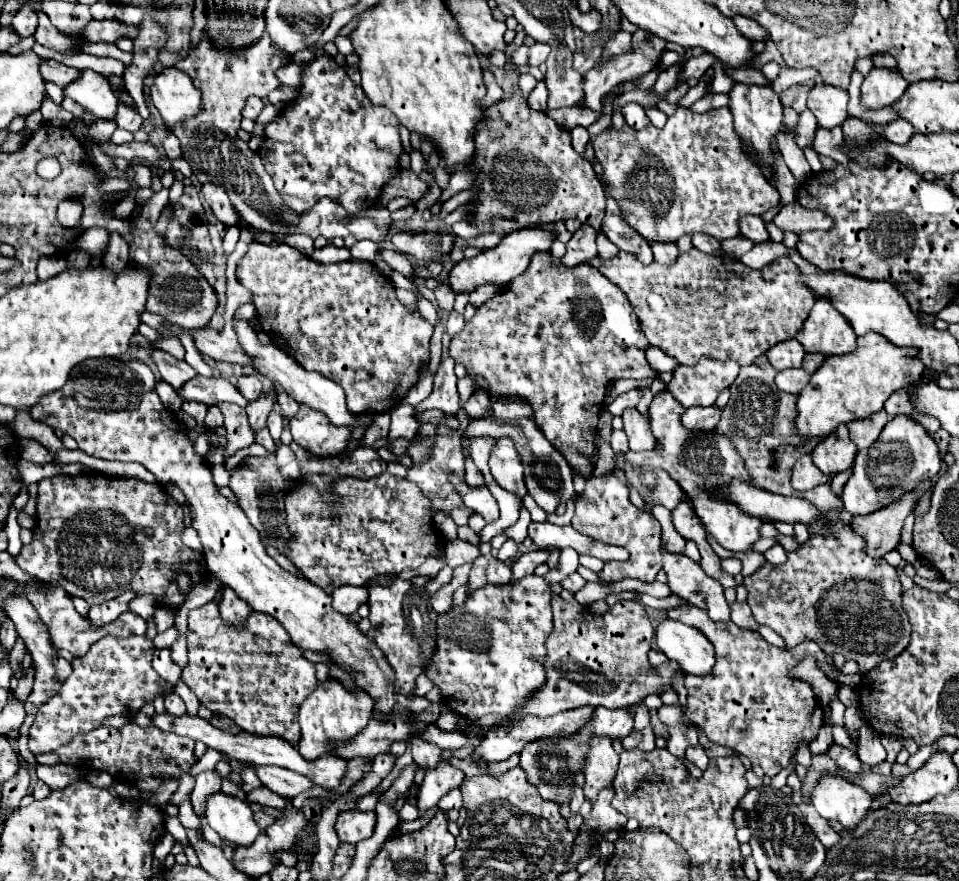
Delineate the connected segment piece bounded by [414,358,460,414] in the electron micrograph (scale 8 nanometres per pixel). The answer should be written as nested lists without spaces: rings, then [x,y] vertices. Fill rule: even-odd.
[[[444,358],[436,376],[434,376],[434,390],[432,394],[422,400],[418,406],[414,406],[418,412],[438,408],[446,414],[456,414],[460,410],[460,396],[456,390],[456,374],[454,374],[454,360]]]

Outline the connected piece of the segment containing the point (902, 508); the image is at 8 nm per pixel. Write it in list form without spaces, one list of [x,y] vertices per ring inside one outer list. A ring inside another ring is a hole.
[[[928,480],[920,482],[914,492],[904,494],[888,508],[880,508],[880,512],[872,512],[868,516],[852,516],[848,520],[850,528],[854,528],[854,532],[864,538],[864,552],[868,556],[882,558],[886,552],[898,546],[904,518],[912,512],[914,498],[922,496],[928,484],[930,484]]]

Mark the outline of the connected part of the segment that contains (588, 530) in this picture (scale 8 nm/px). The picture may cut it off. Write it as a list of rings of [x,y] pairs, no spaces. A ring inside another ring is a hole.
[[[592,476],[586,482],[586,488],[576,498],[576,512],[572,518],[572,526],[600,542],[618,544],[628,548],[630,560],[628,562],[608,562],[600,572],[604,582],[616,582],[622,578],[636,578],[644,582],[654,582],[656,574],[662,570],[662,542],[660,542],[660,524],[658,520],[646,512],[636,508],[630,502],[628,486],[616,476]]]

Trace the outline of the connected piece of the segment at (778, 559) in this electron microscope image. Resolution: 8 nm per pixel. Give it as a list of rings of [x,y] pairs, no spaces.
[[[774,544],[770,550],[764,552],[764,556],[766,556],[766,560],[768,560],[770,564],[774,564],[774,566],[780,566],[780,564],[786,562],[786,550],[784,550],[780,544]]]

